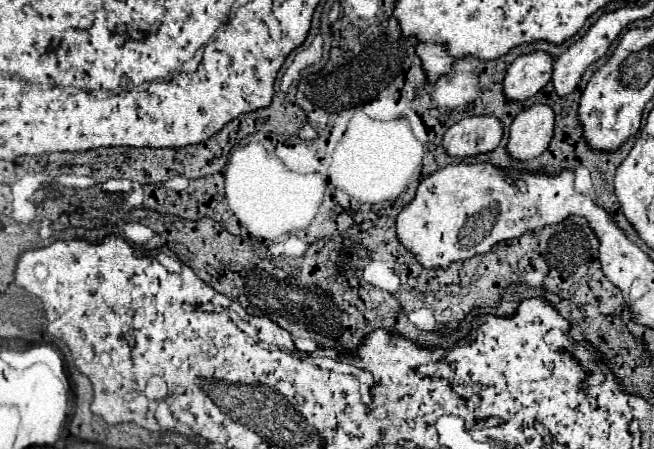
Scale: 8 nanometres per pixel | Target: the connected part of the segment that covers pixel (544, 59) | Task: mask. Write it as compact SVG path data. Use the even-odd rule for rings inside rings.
M532 52L518 56L506 72L504 96L508 102L520 102L532 98L540 88L550 82L552 58L546 52Z

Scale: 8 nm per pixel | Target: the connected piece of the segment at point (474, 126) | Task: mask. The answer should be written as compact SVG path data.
M468 116L450 126L442 138L444 150L454 158L492 152L502 140L502 124L494 116Z

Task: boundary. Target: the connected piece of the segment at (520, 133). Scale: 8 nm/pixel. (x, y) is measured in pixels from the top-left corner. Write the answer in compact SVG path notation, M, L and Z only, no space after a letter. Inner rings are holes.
M536 104L520 112L508 134L508 154L514 160L526 162L538 158L550 144L554 134L554 112L550 106Z

